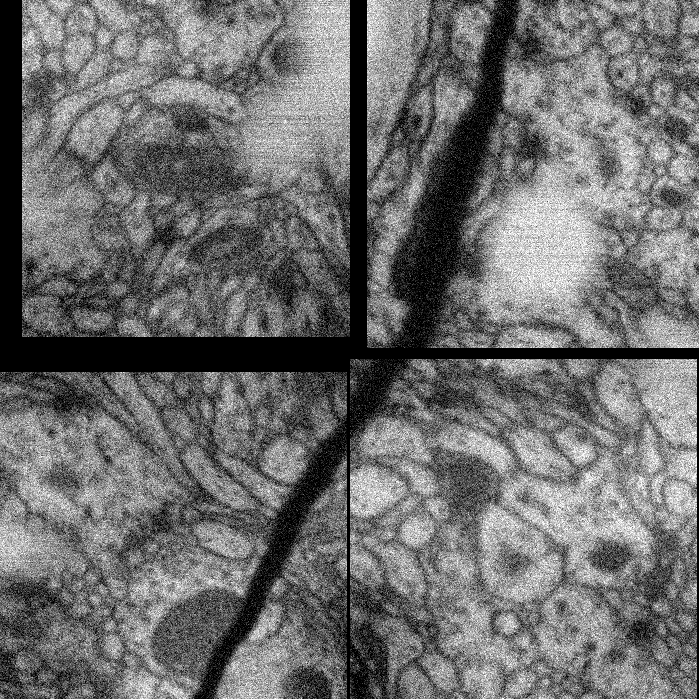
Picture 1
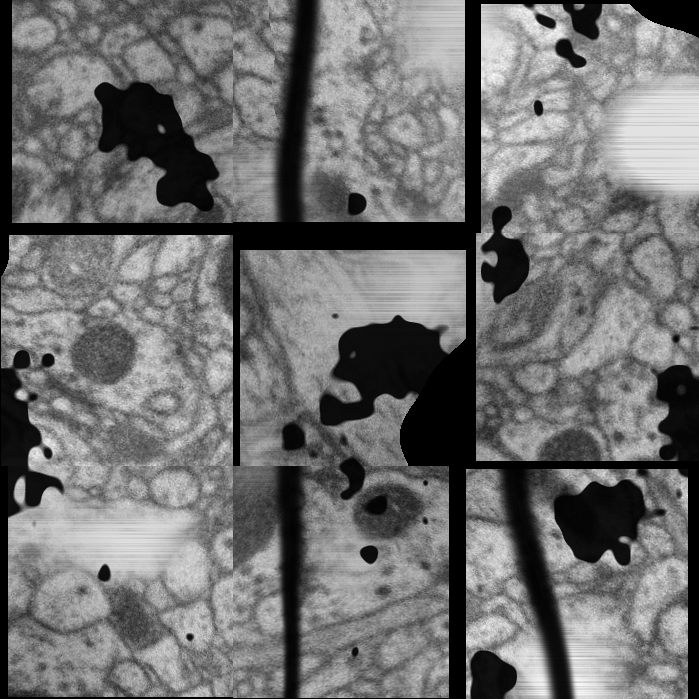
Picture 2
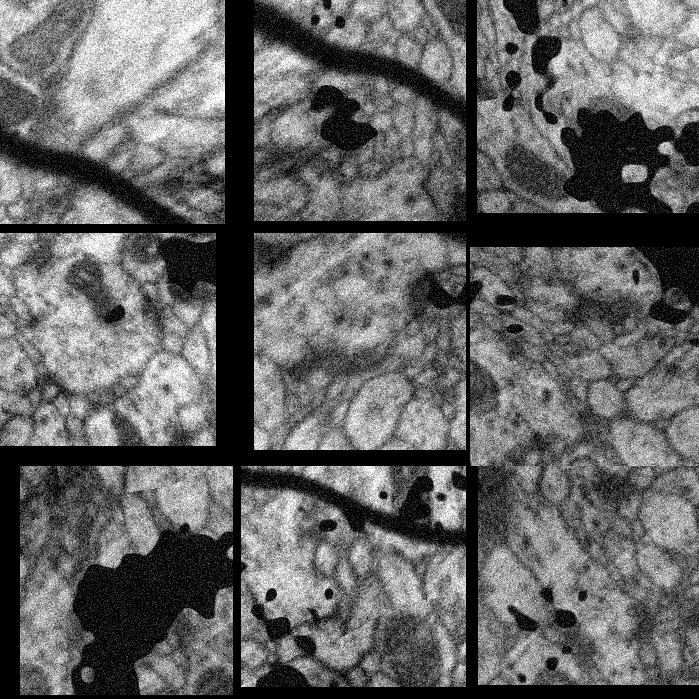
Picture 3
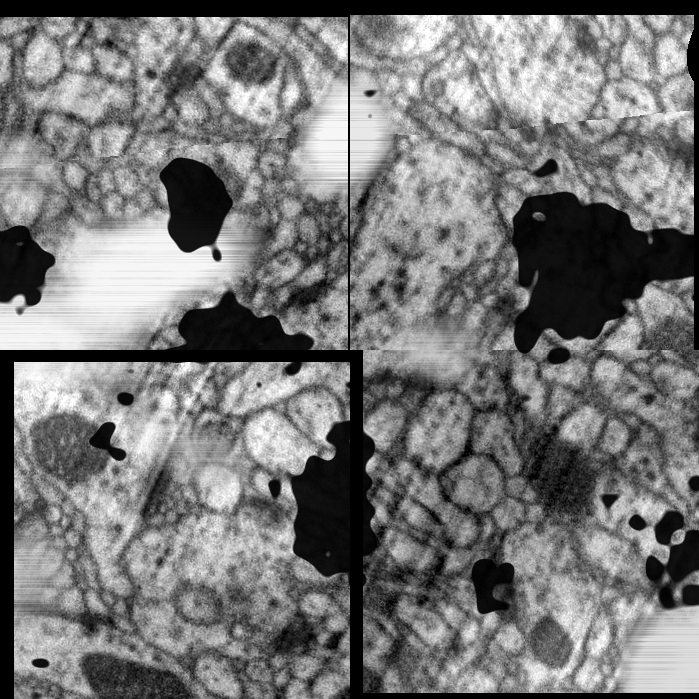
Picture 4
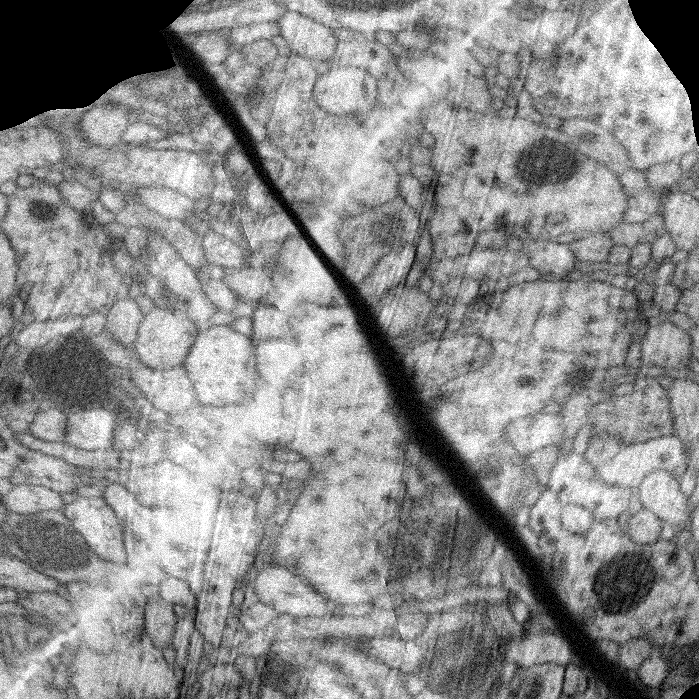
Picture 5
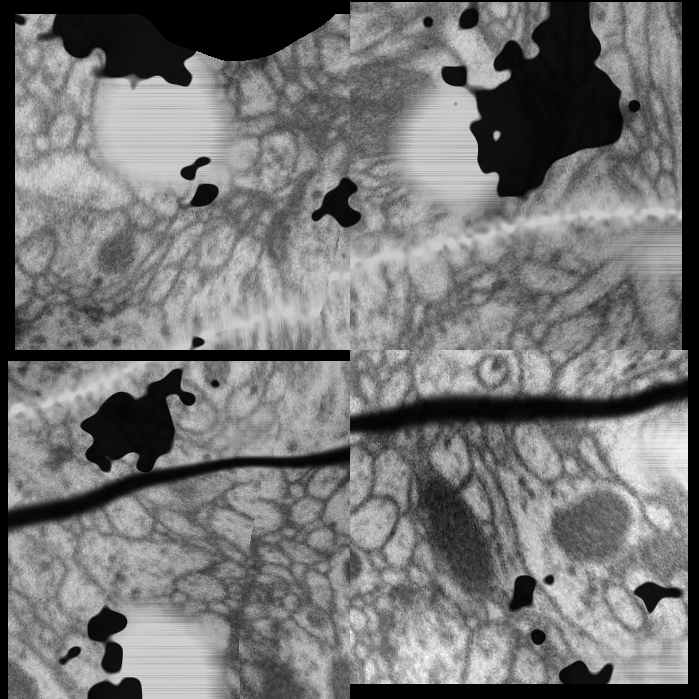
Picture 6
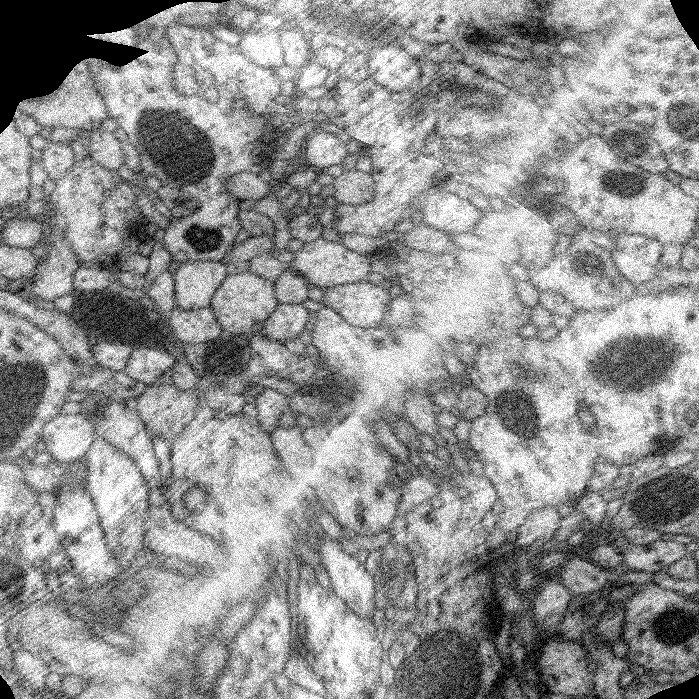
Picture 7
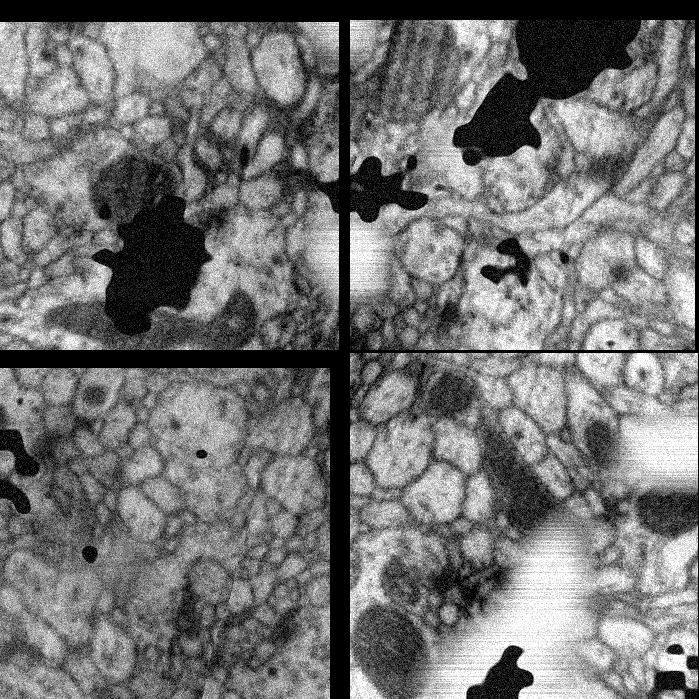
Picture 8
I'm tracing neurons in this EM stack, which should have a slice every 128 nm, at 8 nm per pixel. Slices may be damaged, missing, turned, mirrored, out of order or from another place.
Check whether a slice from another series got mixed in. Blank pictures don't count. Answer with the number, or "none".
none

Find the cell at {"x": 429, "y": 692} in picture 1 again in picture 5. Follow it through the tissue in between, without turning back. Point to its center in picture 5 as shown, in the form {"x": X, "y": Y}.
{"x": 100, "y": 126}

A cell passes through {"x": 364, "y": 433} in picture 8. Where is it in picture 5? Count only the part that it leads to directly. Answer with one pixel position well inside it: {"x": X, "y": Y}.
{"x": 270, "y": 323}

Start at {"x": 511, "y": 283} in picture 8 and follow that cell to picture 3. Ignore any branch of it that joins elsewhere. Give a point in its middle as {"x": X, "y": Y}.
{"x": 275, "y": 557}

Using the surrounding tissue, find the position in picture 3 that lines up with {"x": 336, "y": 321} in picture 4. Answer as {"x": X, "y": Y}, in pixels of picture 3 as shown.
{"x": 306, "y": 288}

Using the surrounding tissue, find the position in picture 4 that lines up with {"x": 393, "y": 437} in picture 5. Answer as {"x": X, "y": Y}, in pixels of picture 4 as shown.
{"x": 358, "y": 243}

